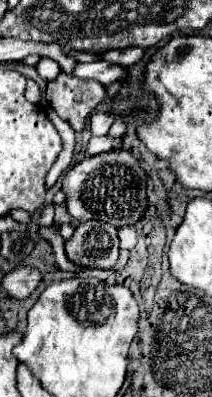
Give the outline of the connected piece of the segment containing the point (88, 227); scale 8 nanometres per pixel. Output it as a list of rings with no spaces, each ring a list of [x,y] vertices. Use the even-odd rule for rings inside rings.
[[[100,220],[80,222],[76,226],[74,236],[66,242],[66,256],[82,266],[82,268],[114,268],[118,260],[118,232],[112,224],[104,224]]]

